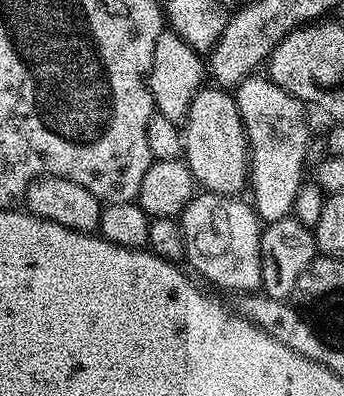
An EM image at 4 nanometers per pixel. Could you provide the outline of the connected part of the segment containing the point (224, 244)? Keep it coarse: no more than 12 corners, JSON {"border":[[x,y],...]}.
{"border":[[200,191],[178,221],[185,260],[234,294],[263,287],[260,213]]}

